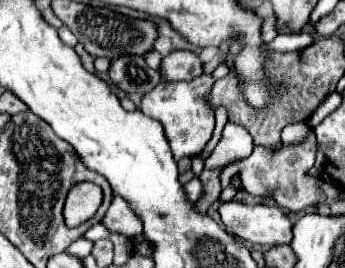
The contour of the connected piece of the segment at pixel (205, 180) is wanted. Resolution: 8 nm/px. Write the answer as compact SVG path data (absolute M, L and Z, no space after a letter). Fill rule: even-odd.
M205 169L205 171L201 173L201 177L199 177L199 179L201 179L201 183L203 183L203 191L207 191L207 195L203 195L203 199L195 203L197 211L207 213L209 205L213 205L213 203L215 203L215 199L217 199L217 195L221 193L219 173L221 173L221 169L217 169L217 171L207 171L207 169Z

